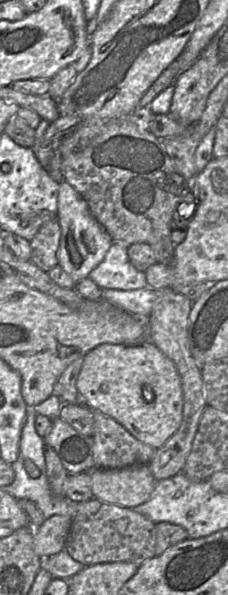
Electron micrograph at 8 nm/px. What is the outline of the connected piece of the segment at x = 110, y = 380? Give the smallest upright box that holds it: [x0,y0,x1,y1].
[76,342,183,448]

